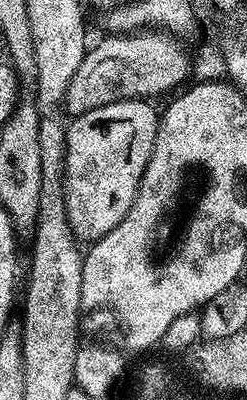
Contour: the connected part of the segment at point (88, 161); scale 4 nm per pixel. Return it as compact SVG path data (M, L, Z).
M140 98L104 104L104 108L92 108L88 112L77 115L66 127L66 203L68 204L68 224L72 228L74 237L83 243L93 244L98 239L103 238L108 232L112 232L112 228L116 228L116 224L120 224L120 220L124 220L124 216L128 216L128 212L136 200L138 185L144 176L144 168L148 168L148 160L152 156L152 148L156 144L156 136L158 135L160 114L157 109L154 111L150 106L153 105L149 101Z

